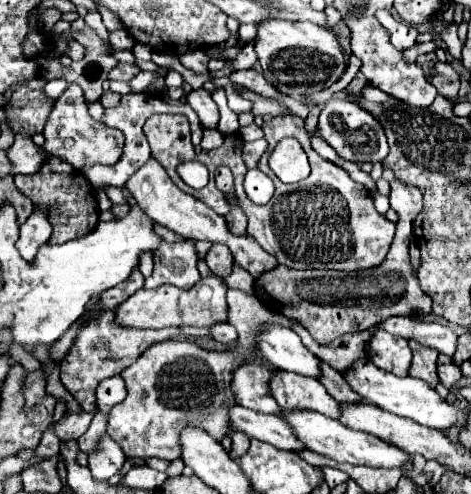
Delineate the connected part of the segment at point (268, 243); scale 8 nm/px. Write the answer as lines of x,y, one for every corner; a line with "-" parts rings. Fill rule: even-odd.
294,113
276,115
276,117
272,117
272,121
262,125
264,137
268,141
268,149
266,149
264,157
260,159
258,167
276,185
276,193
272,195
272,201
266,203
266,205
252,203
246,197
244,189
242,189
244,175
246,175
246,165
242,161
242,143
244,141
238,135
226,135
224,143
216,151
208,151
208,153
204,151
204,153
196,155
196,161
204,163
208,167
208,171
210,171
210,183
204,189
192,189
186,183
182,183
182,179
176,173
176,165
182,163
182,159
184,159
182,139
188,139
188,135
180,135
182,131
176,131
174,123
166,127
166,117
176,117
176,115
154,115
144,125
144,133
150,139
152,157
158,159
158,163
166,169
166,173
170,175
170,179
176,183
176,187
180,191
184,191
188,195
194,195
202,203
210,205
210,209
214,209
218,215
226,215
230,211
232,203
228,203
228,197
216,187
214,173
222,165
228,167
232,171
232,175
234,175
236,201
238,201
240,209
246,213
246,217
248,217
248,235
254,237
264,251
274,255
280,265
286,265
290,269
358,271
358,269
376,267
378,263
382,263
386,259
386,253
388,253
388,249
392,245
392,239
394,239
396,225
374,209
372,195
368,193
368,189
364,185
356,183
340,165
336,165
336,163
332,163
328,159
322,159
310,147
310,137
304,131
304,121
298,115
294,115
-
284,137
294,137
296,141
300,141
302,149
306,153
310,153
312,173
300,183
284,185
282,181
278,181
278,177
272,173
272,169
268,165
268,157
272,155
278,141
284,139

